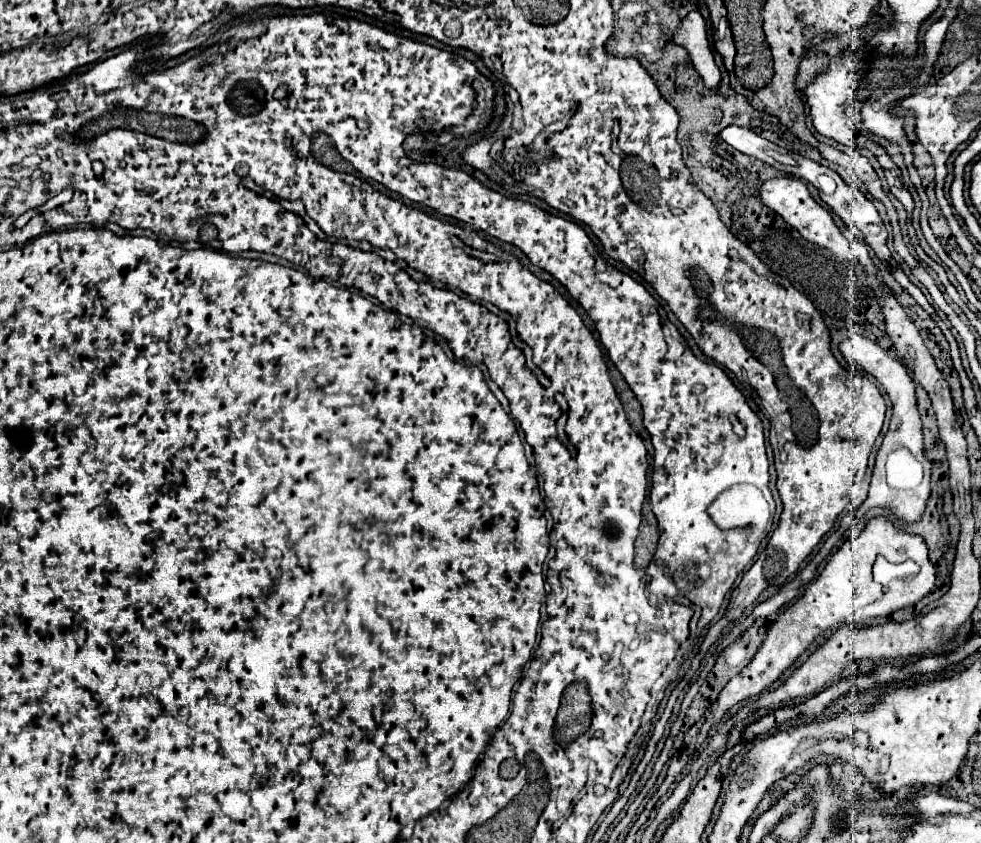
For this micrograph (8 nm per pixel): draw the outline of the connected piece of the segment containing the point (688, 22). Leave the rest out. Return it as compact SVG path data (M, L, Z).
M691 11L685 19L681 19L681 25L677 27L673 41L677 45L683 45L689 51L689 57L697 69L697 73L703 77L705 85L709 89L715 89L721 81L721 71L713 61L713 53L707 41L707 29L705 19L701 13Z

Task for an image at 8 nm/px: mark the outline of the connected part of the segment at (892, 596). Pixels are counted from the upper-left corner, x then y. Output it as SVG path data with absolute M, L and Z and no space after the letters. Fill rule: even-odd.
M887 515L871 517L859 535L855 535L853 539L847 539L837 549L837 553L833 553L833 557L827 561L827 565L823 567L819 577L805 587L805 593L801 595L801 599L777 617L777 621L769 629L767 637L759 645L759 651L751 659L751 663L723 687L719 699L707 709L705 727L703 727L703 723L697 721L687 731L685 741L683 741L683 745L687 749L685 753L688 755L693 753L705 741L709 727L717 725L721 721L721 717L735 703L761 695L791 663L795 663L799 653L803 653L815 641L815 637L823 635L827 629L833 629L833 625L867 623L875 617L885 617L897 609L909 607L909 605L917 603L919 599L923 599L925 595L929 595L933 591L933 587L935 587L935 567L927 559L925 539L921 535L901 531ZM877 555L889 555L889 561L895 564L910 559L921 567L921 571L913 577L905 577L903 581L901 579L891 581L887 585L887 589L883 589L881 585L877 585L873 581L873 575L871 575Z

